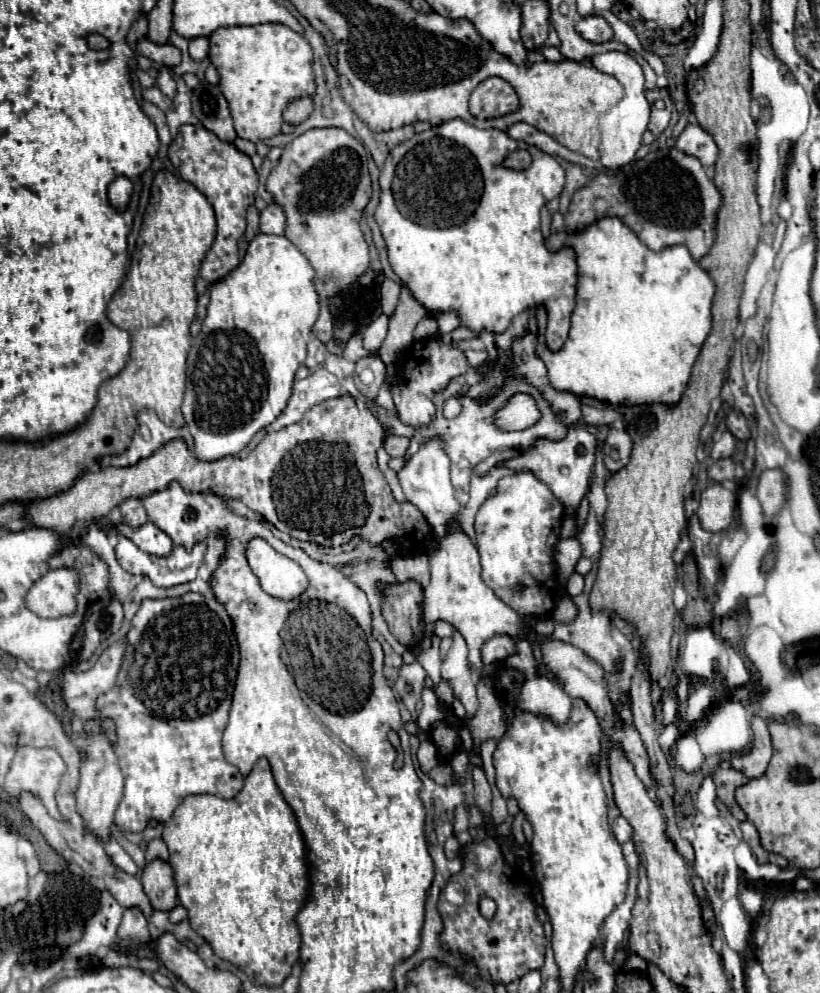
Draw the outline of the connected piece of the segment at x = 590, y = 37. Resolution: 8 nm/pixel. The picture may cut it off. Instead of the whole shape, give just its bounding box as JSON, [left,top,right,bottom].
[576,16,612,42]

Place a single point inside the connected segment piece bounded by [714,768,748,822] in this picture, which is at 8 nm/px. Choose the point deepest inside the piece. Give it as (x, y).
(728, 780)

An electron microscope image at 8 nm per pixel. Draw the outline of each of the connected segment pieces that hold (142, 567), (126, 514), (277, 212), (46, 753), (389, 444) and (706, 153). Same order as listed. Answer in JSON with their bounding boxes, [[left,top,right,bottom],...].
[[116,538,204,588],[118,498,148,526],[260,202,286,234],[4,746,66,818],[384,436,410,458],[676,122,718,166]]

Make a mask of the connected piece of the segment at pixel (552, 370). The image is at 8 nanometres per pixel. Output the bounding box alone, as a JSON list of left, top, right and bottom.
[538,216,716,404]

